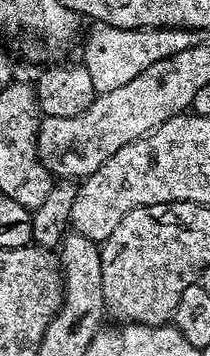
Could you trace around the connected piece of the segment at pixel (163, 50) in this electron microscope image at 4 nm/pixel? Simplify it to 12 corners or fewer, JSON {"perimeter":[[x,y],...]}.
{"perimeter":[[98,23],[83,66],[98,94],[175,50],[172,28]]}

